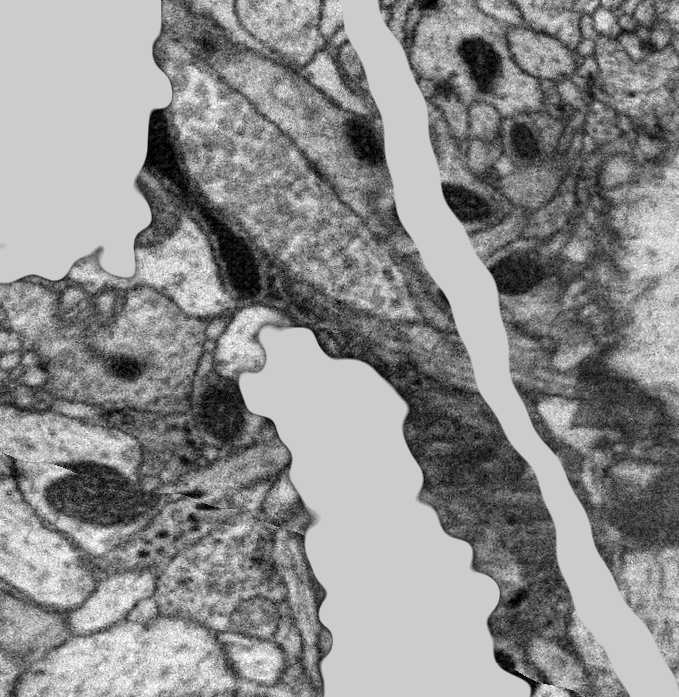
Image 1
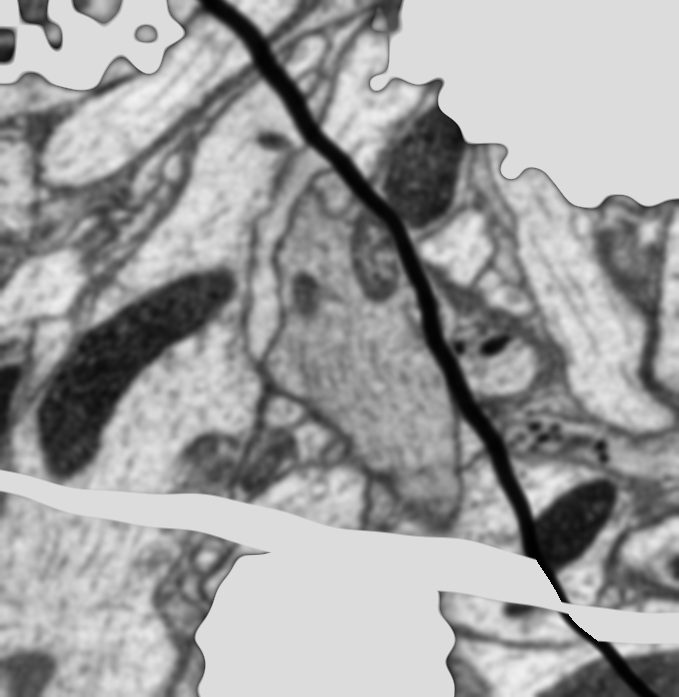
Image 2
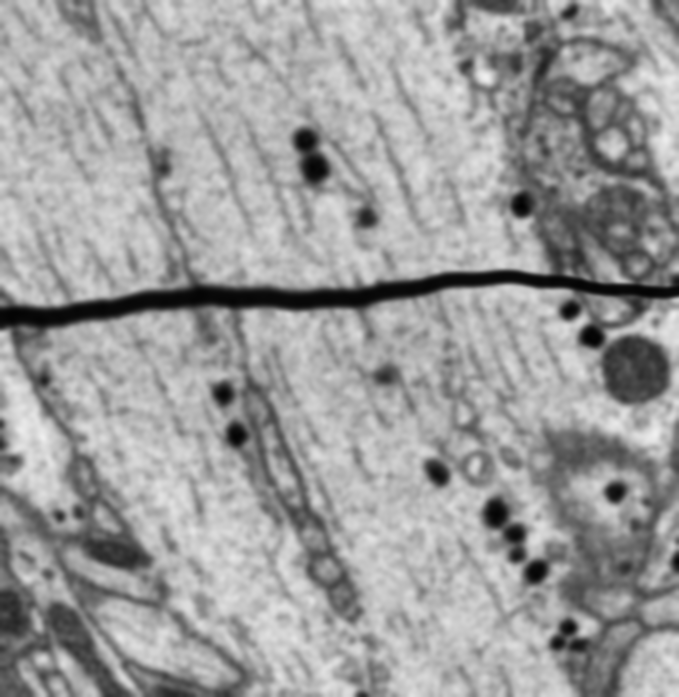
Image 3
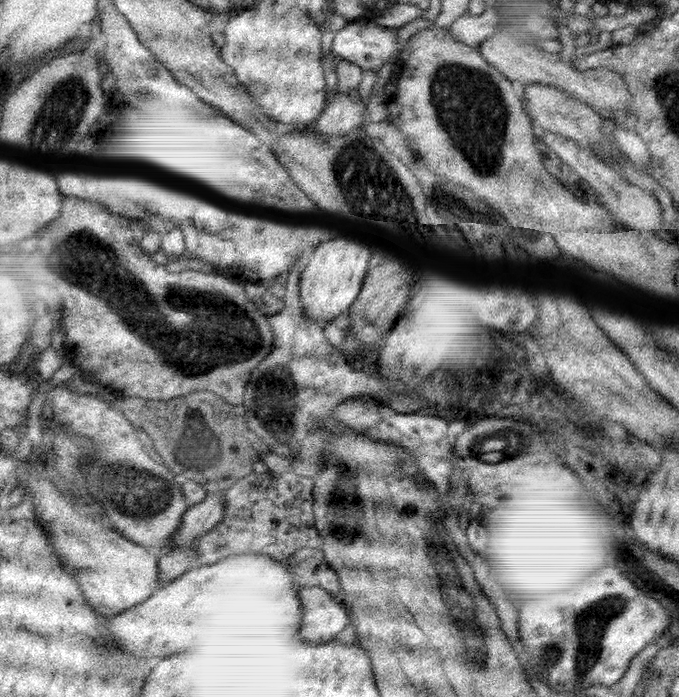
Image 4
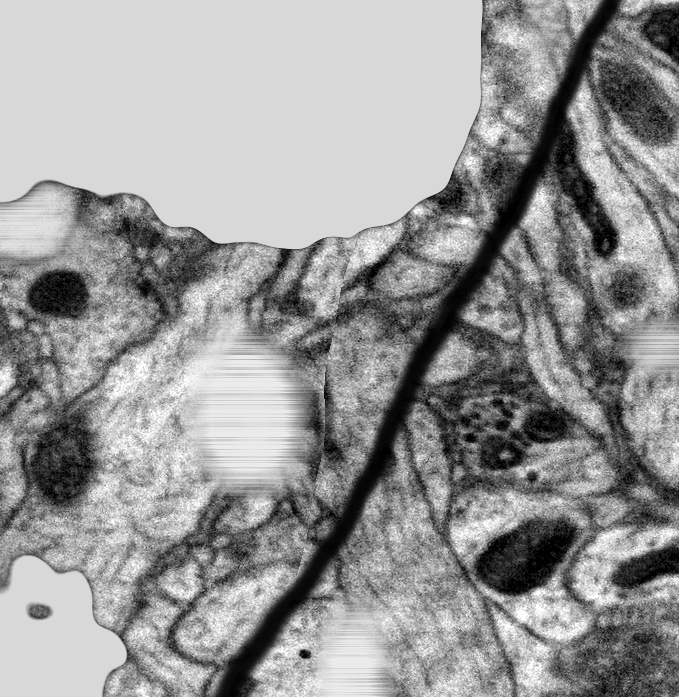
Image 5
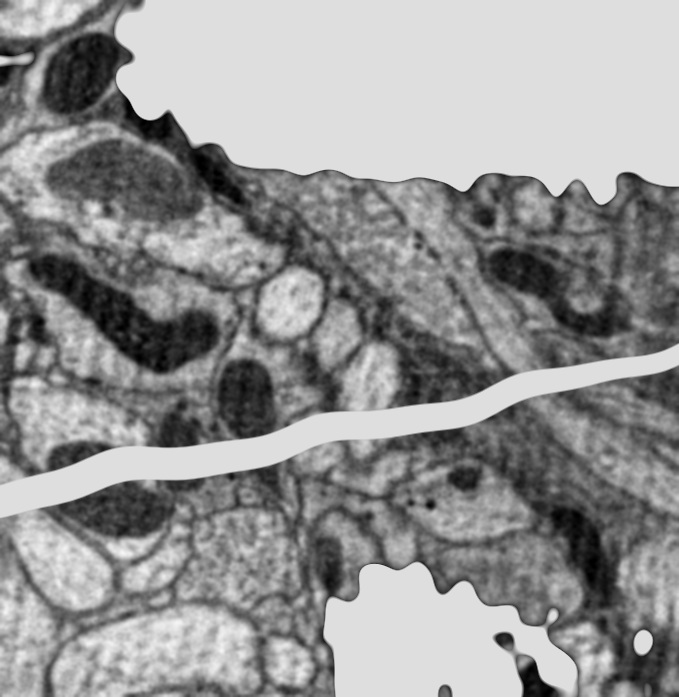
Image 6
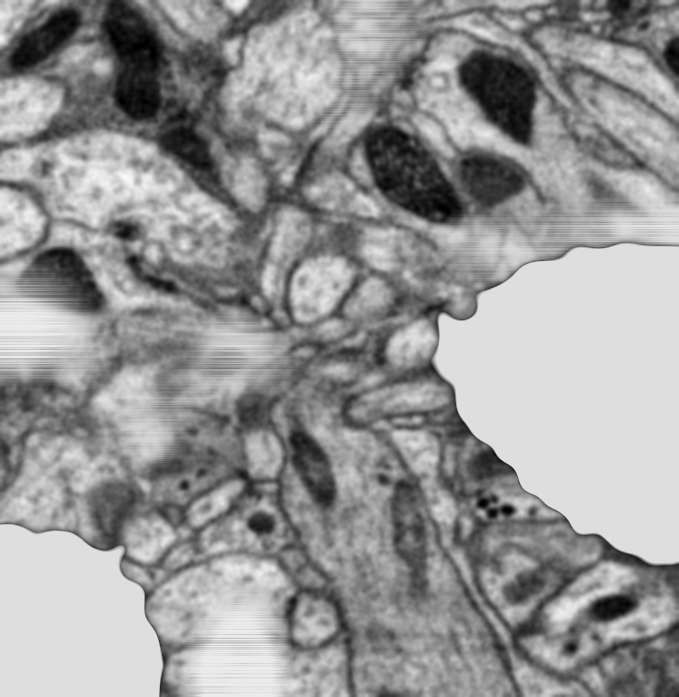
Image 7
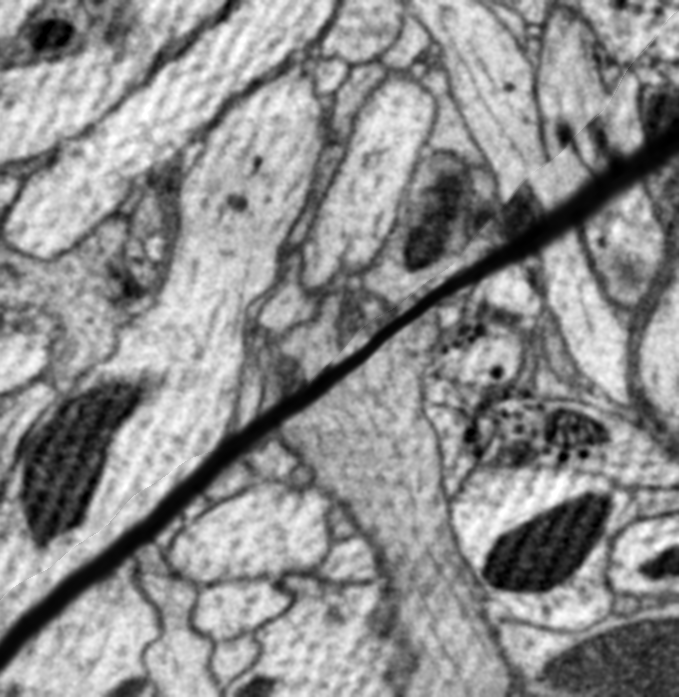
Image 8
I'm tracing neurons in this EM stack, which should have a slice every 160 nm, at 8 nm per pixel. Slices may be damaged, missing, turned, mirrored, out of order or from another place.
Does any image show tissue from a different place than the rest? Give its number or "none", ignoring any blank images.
3

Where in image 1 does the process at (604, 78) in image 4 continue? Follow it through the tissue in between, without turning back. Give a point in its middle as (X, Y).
(492, 3)

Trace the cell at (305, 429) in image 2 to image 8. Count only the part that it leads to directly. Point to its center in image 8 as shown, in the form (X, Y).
(275, 462)

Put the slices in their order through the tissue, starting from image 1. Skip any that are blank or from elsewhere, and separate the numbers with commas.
1, 6, 4, 7, 5, 8, 2

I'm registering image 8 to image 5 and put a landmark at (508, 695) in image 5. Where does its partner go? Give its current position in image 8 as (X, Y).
(518, 695)

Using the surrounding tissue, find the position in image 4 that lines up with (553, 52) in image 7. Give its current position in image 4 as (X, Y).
(529, 75)

